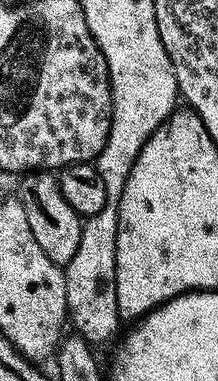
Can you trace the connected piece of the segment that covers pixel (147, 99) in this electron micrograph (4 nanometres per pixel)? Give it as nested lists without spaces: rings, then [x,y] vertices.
[[[113,29],[113,33],[105,33],[97,44],[107,63],[111,87],[111,127],[107,143],[103,143],[103,151],[99,151],[95,162],[107,191],[107,199],[103,211],[84,218],[79,251],[75,251],[75,259],[64,266],[67,313],[71,325],[73,323],[77,328],[74,330],[94,347],[107,344],[113,336],[116,338],[117,324],[123,321],[117,312],[115,251],[119,199],[127,183],[127,175],[131,175],[131,167],[135,167],[135,159],[139,151],[143,151],[147,139],[151,139],[153,132],[179,105],[175,67],[167,55],[167,47],[157,45],[158,39],[153,37],[153,29],[125,29],[125,33],[121,33],[121,29]]]

